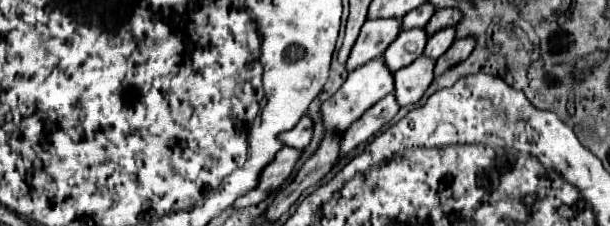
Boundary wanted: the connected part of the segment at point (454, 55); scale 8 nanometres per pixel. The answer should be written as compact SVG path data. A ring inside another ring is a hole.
M465 37L465 39L457 39L453 43L453 47L449 47L449 51L445 55L441 55L441 59L437 59L437 65L435 65L435 75L441 75L445 73L447 69L459 65L461 61L465 61L473 49L477 45L477 39L475 37Z

